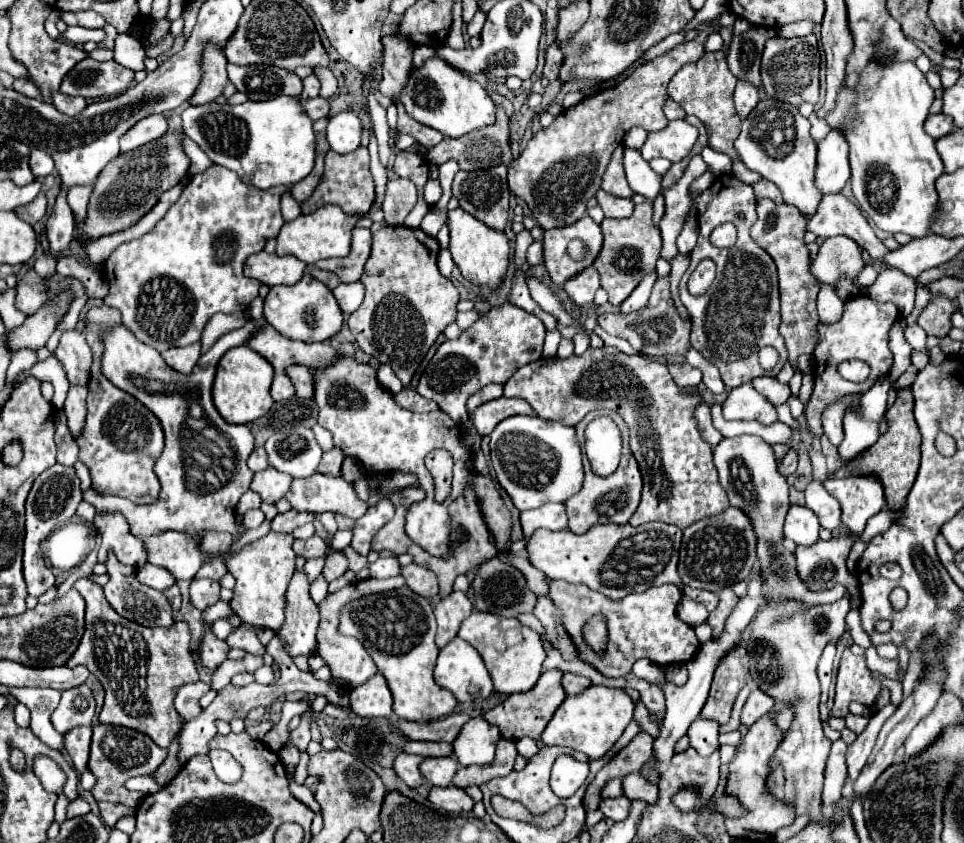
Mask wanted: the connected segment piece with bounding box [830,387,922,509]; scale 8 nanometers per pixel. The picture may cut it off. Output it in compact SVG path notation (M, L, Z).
M910 387L900 389L894 405L890 407L888 431L870 449L866 449L866 453L860 453L854 461L844 463L830 477L846 477L846 475L852 475L854 471L858 475L862 475L862 473L876 473L880 477L880 481L882 481L888 507L890 509L902 509L902 503L906 503L906 493L910 491L910 485L914 485L914 477L918 473L920 453L922 453L922 449L920 449L922 435L918 433L918 425L914 421L912 407L914 407L914 397L912 397Z

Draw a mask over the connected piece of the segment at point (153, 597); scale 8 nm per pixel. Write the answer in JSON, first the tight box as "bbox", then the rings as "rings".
{"bbox":[104,553,174,627],"rings":[[[108,553],[108,559],[104,565],[110,575],[110,581],[104,585],[106,599],[122,617],[126,617],[128,621],[134,621],[138,625],[144,625],[144,627],[170,627],[174,623],[172,607],[170,607],[166,595],[162,591],[156,591],[156,589],[150,589],[150,587],[138,583],[134,567],[126,567],[126,565],[118,563],[114,553]]]}

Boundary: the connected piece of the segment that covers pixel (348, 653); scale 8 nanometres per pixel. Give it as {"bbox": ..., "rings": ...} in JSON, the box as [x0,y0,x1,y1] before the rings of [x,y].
{"bbox":[316,575,406,687],"rings":[[[402,575],[390,577],[390,579],[366,579],[366,581],[358,581],[356,585],[342,587],[340,591],[326,595],[326,599],[318,605],[318,611],[320,611],[320,627],[318,627],[318,633],[316,633],[316,641],[318,641],[316,653],[318,653],[318,655],[324,659],[324,663],[330,667],[332,677],[340,677],[340,679],[344,679],[350,687],[358,687],[358,685],[362,685],[364,681],[368,681],[374,673],[378,673],[372,657],[366,653],[366,649],[362,647],[362,643],[358,643],[354,637],[342,637],[342,635],[336,633],[336,623],[338,623],[338,611],[340,611],[340,607],[342,607],[346,601],[352,601],[352,599],[356,599],[356,597],[364,597],[364,595],[370,595],[370,593],[392,591],[392,589],[402,587],[402,585],[406,585],[406,581],[404,581]]]}

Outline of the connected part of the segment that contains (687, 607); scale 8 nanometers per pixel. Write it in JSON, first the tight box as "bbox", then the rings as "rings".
{"bbox":[678,597,708,627],"rings":[[[682,597],[682,603],[678,605],[678,617],[688,623],[690,627],[696,627],[708,619],[708,611],[704,605],[690,601],[688,597]]]}

